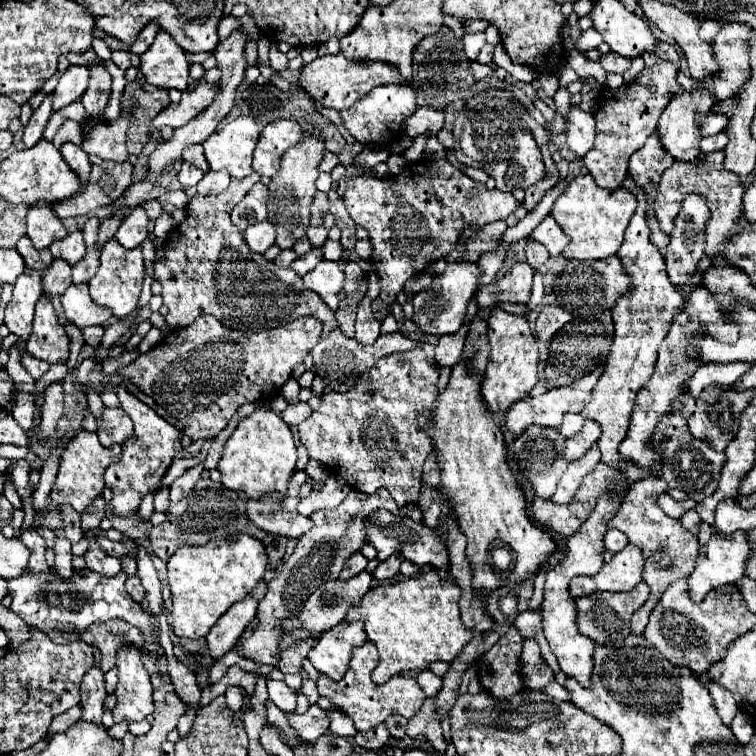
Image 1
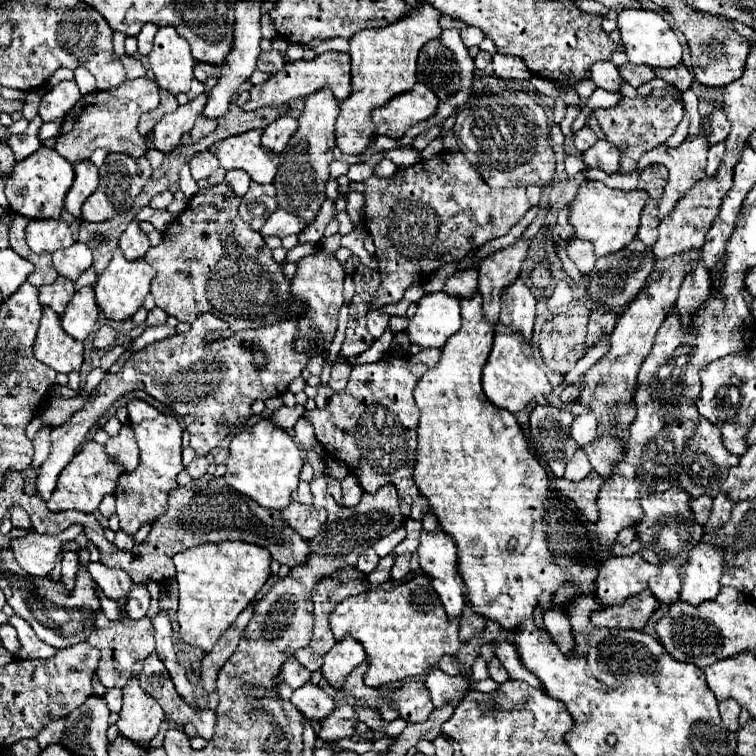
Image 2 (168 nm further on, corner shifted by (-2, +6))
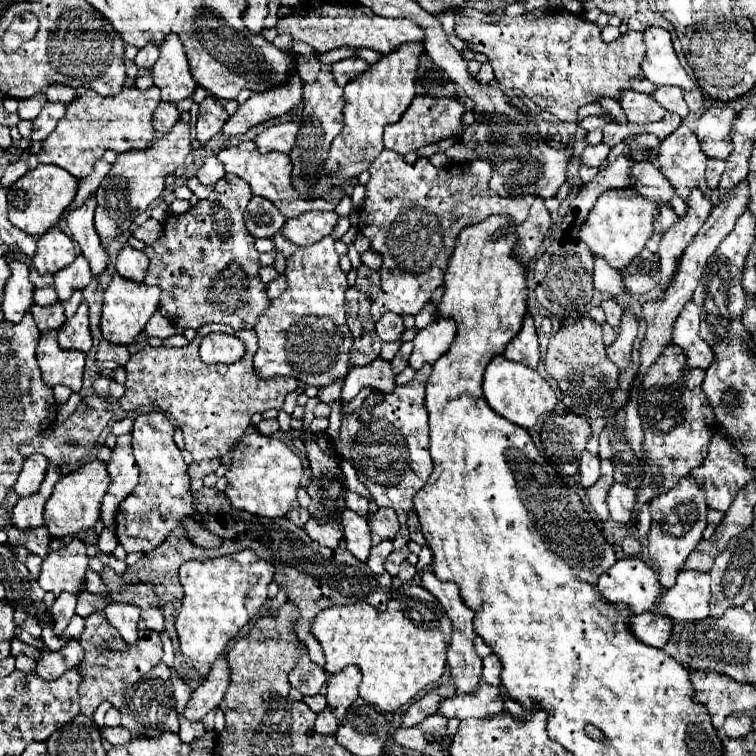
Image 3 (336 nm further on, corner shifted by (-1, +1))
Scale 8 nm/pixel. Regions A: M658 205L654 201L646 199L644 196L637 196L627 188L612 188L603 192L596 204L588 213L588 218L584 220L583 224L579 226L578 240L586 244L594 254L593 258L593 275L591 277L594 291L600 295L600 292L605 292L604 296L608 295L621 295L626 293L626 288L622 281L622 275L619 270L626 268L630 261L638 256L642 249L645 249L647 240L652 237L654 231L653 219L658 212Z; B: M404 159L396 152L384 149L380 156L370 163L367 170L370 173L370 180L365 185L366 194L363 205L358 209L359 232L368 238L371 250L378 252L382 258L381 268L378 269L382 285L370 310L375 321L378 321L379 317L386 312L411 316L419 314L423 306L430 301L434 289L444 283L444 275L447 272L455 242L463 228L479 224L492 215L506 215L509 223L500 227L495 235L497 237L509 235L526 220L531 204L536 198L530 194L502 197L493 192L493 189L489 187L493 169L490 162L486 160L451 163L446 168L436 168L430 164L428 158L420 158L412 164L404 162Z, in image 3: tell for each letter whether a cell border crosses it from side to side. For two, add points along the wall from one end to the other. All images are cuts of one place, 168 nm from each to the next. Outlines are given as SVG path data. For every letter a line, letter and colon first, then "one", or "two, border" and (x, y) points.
A: two, border (594, 255), (599, 255), (609, 265), (618, 270)
B: one

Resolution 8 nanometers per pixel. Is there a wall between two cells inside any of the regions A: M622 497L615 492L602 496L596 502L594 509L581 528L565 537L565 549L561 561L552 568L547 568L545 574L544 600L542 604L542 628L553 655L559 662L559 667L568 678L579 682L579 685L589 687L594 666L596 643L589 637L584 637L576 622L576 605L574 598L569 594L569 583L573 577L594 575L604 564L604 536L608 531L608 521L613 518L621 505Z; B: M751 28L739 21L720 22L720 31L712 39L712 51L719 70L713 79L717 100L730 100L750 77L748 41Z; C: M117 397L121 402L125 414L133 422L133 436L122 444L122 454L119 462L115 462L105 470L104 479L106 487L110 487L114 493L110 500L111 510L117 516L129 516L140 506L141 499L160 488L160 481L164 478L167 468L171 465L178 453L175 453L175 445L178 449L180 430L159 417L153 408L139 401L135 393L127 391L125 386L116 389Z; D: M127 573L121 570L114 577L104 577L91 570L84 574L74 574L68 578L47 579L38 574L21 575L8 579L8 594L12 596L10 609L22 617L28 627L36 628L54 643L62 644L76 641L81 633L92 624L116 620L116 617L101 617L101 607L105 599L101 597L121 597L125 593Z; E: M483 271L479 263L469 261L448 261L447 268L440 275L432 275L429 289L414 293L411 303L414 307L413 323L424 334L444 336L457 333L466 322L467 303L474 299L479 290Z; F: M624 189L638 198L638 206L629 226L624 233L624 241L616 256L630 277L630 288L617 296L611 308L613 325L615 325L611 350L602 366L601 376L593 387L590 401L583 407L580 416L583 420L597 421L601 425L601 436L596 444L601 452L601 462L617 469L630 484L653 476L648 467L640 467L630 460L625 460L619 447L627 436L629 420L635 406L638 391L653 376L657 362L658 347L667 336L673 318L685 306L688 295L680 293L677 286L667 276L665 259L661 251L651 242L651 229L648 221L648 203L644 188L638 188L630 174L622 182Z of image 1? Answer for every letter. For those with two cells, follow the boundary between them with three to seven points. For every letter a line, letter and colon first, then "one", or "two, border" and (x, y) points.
A: one
B: one
C: one
D: one
E: one
F: one

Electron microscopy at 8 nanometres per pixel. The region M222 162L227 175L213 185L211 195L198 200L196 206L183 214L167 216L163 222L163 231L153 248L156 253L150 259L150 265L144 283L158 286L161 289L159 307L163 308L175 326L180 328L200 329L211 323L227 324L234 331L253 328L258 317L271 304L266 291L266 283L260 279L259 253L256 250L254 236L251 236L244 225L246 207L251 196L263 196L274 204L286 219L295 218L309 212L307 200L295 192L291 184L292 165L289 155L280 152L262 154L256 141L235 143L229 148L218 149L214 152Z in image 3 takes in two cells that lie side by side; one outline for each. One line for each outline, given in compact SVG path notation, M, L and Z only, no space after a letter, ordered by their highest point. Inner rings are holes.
M253 140L238 142L229 148L218 149L214 154L222 162L226 173L235 174L235 176L247 180L252 194L270 200L270 203L274 204L286 219L309 212L307 200L303 200L291 184L292 165L289 155L280 152L262 154L259 152L256 141Z
M227 173L213 185L210 196L198 200L198 204L191 206L186 213L171 213L163 222L162 234L153 244L156 254L150 259L143 282L161 289L159 307L166 311L167 318L175 326L197 331L206 324L220 323L231 326L234 331L250 329L271 304L266 283L259 276L261 266L254 236L251 236L244 225L243 214L251 196L253 194L247 180Z

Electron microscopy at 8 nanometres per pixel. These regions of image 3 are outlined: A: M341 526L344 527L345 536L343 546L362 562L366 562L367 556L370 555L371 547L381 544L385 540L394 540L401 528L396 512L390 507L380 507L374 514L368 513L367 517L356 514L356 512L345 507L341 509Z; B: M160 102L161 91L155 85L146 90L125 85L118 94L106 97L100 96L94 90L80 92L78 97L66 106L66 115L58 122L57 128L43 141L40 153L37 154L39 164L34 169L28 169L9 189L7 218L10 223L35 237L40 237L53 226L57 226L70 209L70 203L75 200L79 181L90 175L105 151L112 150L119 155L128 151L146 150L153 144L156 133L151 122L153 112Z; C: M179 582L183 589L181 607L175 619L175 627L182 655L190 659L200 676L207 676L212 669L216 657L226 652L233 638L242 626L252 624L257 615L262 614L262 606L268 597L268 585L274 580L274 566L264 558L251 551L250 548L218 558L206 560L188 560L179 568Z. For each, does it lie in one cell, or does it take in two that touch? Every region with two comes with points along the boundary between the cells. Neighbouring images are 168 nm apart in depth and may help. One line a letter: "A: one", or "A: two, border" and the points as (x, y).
A: two, border (367, 517), (369, 532), (371, 546)
B: two, border (39, 163), (58, 165), (79, 180)
C: one

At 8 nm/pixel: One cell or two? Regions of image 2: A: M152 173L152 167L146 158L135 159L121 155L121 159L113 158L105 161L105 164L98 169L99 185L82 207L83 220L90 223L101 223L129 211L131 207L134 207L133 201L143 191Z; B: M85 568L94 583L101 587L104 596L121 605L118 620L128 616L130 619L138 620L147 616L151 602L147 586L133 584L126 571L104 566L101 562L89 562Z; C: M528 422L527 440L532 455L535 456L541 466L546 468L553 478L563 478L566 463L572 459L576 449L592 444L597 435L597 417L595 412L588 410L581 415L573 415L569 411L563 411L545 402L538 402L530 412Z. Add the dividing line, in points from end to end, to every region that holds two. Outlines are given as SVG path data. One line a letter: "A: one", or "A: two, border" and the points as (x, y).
A: one
B: two, border (132, 583), (126, 598), (128, 615)
C: two, border (575, 416), (570, 426), (570, 435), (578, 447)

